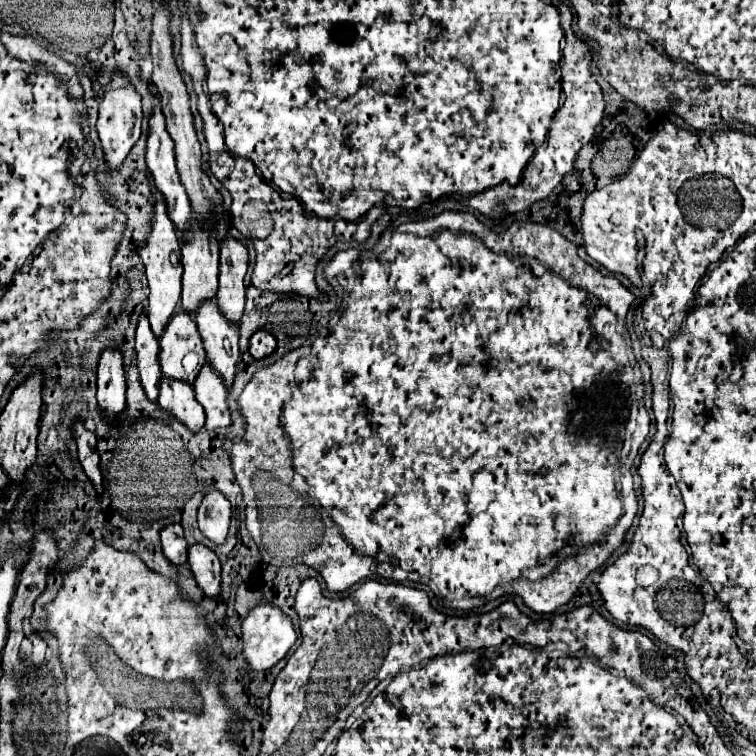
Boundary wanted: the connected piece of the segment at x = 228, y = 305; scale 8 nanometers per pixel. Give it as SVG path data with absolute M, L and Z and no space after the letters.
M228 236L220 246L220 286L216 300L220 314L234 326L240 326L240 318L244 312L246 268L248 268L246 246Z

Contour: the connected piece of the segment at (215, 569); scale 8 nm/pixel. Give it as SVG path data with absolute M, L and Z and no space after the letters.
M194 544L188 550L188 564L190 564L190 570L196 578L196 584L202 588L204 596L216 598L220 594L218 556L210 548L206 548L202 544Z

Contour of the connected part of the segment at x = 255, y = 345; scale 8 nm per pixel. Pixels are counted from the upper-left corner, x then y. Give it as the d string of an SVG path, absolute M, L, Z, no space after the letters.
M260 330L260 332L256 332L256 334L252 336L252 340L250 340L250 354L252 354L254 360L266 358L266 356L270 356L274 350L276 350L276 340L274 340L272 334Z

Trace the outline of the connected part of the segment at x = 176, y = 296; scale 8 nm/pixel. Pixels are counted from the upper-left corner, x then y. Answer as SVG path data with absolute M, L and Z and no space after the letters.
M154 192L156 196L156 208L154 208L154 224L152 232L148 236L148 244L138 250L144 266L146 266L146 278L148 278L148 322L156 338L162 336L166 324L176 314L180 304L180 240L176 236L176 228L172 228L172 222L166 214L166 204L160 196L160 192Z

